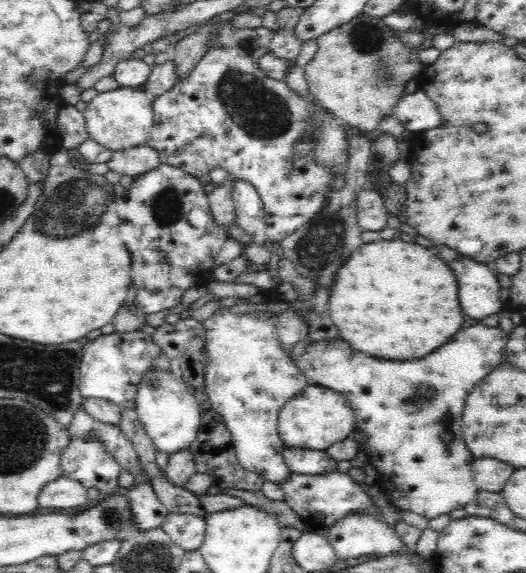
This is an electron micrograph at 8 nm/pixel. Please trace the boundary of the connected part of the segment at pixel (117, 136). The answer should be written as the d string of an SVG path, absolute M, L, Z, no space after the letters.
M120 86L108 92L98 93L83 112L88 137L112 152L146 145L154 122L153 114L153 102L144 91Z

